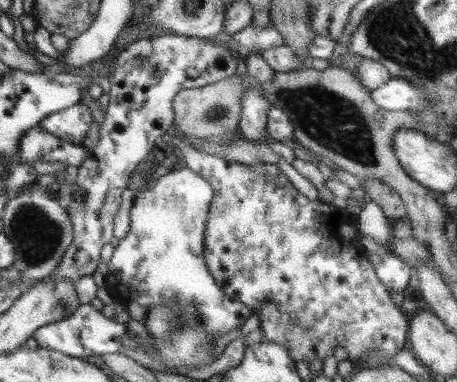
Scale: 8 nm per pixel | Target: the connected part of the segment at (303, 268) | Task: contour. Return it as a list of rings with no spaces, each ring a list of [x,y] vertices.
[[[184,138],[184,140],[178,141],[178,144],[180,154],[182,154],[183,160],[186,161],[186,167],[204,177],[213,187],[214,196],[209,204],[206,236],[204,236],[204,261],[206,261],[206,267],[208,267],[210,275],[214,277],[214,280],[222,289],[222,293],[238,302],[242,302],[242,305],[250,307],[251,314],[258,316],[260,319],[259,329],[262,335],[261,342],[277,342],[288,349],[288,354],[290,354],[292,361],[295,363],[304,361],[308,364],[314,359],[324,361],[327,356],[334,354],[335,346],[342,346],[348,353],[347,360],[353,365],[356,362],[366,361],[366,357],[371,352],[378,354],[381,361],[388,361],[391,356],[394,356],[399,350],[408,345],[409,322],[404,311],[394,305],[391,300],[391,294],[375,274],[374,266],[368,260],[367,253],[361,246],[361,236],[357,228],[358,221],[353,214],[350,214],[347,209],[336,207],[332,203],[306,198],[294,188],[289,178],[276,165],[261,163],[248,167],[200,152],[192,147],[192,139],[186,140]]]

